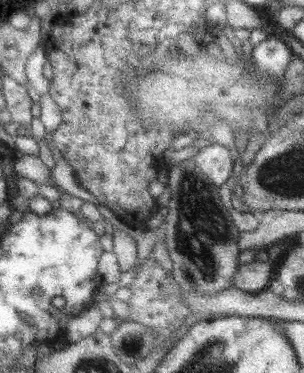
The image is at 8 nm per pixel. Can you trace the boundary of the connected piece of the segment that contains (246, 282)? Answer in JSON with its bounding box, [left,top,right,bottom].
[233,261,273,293]

